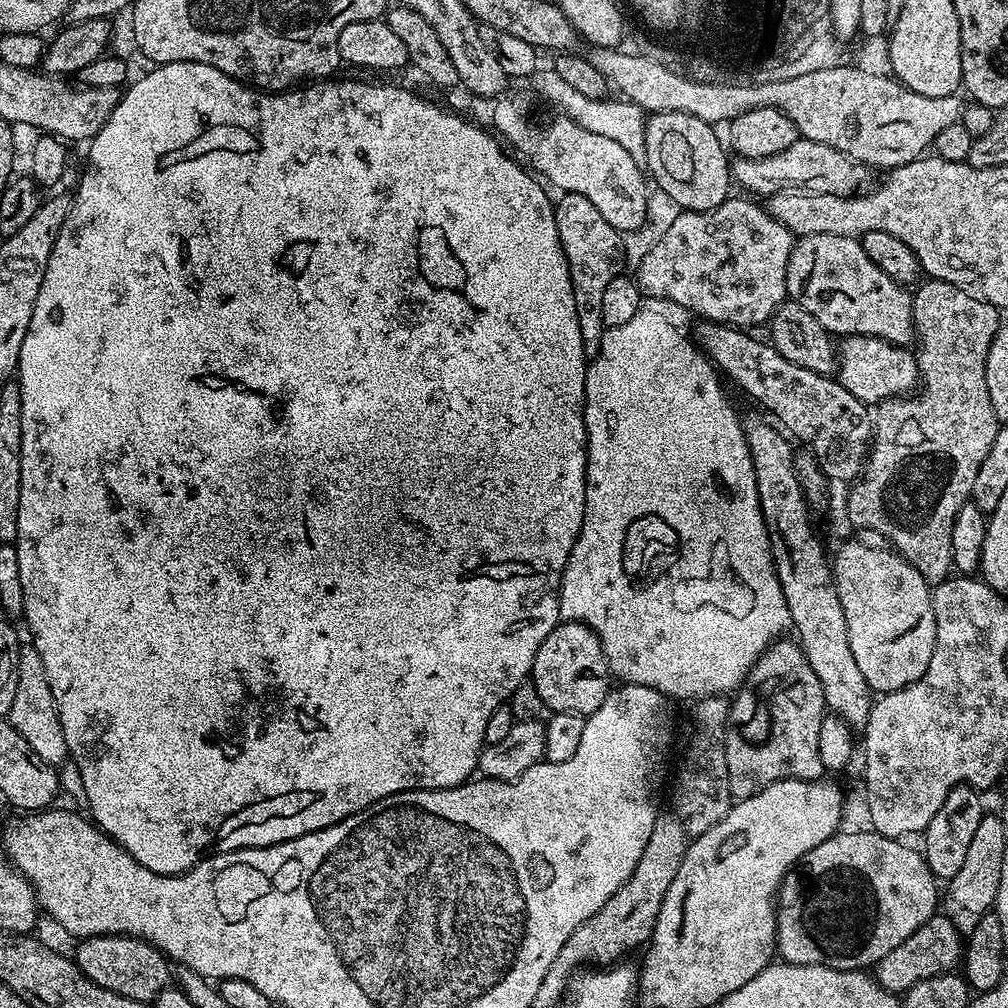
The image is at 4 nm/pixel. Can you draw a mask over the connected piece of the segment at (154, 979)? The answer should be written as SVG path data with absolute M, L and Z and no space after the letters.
M100 935L85 937L79 944L74 955L74 962L79 966L84 976L94 981L96 985L133 998L134 1001L155 1001L163 988L169 987L171 963L164 954L152 944L138 939L136 936Z

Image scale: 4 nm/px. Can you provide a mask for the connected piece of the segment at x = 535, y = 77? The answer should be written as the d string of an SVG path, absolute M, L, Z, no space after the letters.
M537 67L530 77L532 88L540 96L545 96L552 104L557 104L559 111L567 115L580 127L585 127L591 133L602 134L611 141L620 142L623 149L628 150L637 161L643 161L646 154L646 134L644 133L644 122L646 113L637 104L631 104L627 98L605 98L595 100L585 98L579 90L572 89L568 83L556 73L555 67Z

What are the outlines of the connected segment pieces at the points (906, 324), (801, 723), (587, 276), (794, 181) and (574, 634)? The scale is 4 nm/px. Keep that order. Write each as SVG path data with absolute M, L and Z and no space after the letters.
M838 234L801 236L792 245L786 268L787 299L810 310L833 337L880 336L891 344L913 343L912 292L882 274L866 254L859 239Z
M788 639L777 640L760 655L742 687L730 700L724 729L724 757L730 790L736 800L750 798L774 780L818 780L826 772L818 754L818 730L822 730L826 715L822 682L818 682L818 674L810 670L810 662L806 662L806 654L799 643Z
M565 192L555 201L558 238L562 242L564 257L570 270L570 282L574 290L574 310L578 310L578 326L582 330L584 351L595 354L605 326L602 322L602 294L613 278L621 275L625 267L622 233L610 226L592 202L582 194Z
M797 138L794 146L786 146L786 150L778 154L770 154L757 160L741 156L733 159L730 164L731 179L735 183L737 180L748 191L745 193L756 198L767 198L785 190L850 196L859 193L869 183L868 175L870 169L867 164L859 164L857 160L852 160L830 146L822 146L803 138Z
M577 620L561 622L556 625L554 630L550 630L546 642L542 642L542 646L538 646L538 654L534 658L530 678L538 690L538 695L542 697L545 709L552 712L577 712L579 716L585 718L592 712L596 712L598 706L602 706L602 702L610 691L610 683L608 684L610 673L606 654L602 650L602 642L594 629L588 627L587 624L579 624Z

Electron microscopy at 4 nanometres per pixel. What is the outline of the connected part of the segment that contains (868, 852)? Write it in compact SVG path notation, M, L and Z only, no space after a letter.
M865 830L865 832L844 831L837 831L836 835L826 838L826 842L814 846L814 850L810 850L800 859L799 864L785 876L783 884L780 885L778 903L776 904L776 951L779 959L785 964L821 964L851 972L868 970L882 958L886 958L886 954L890 954L890 950L894 950L894 946L902 946L902 942L906 942L906 938L910 938L910 934L914 934L914 930L918 930L918 926L922 926L922 922L937 915L938 892L936 896L936 887L938 887L938 881L932 875L930 866L925 862L923 851L916 849L915 852L908 845L911 843L900 838L883 836L881 832L871 830Z

